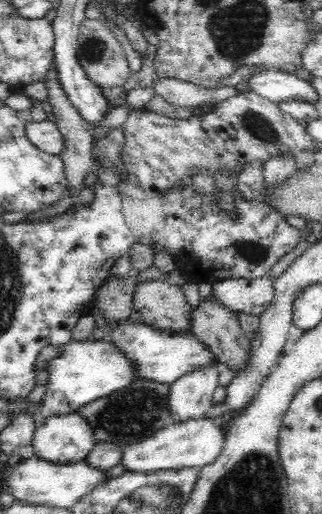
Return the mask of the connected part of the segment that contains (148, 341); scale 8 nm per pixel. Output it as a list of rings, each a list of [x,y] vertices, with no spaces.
[[[122,322],[120,326],[110,330],[112,342],[122,351],[123,356],[129,358],[135,365],[137,379],[150,380],[166,385],[172,385],[189,372],[216,365],[223,367],[217,358],[200,342],[192,332],[172,332],[171,330],[158,330],[144,324]]]

